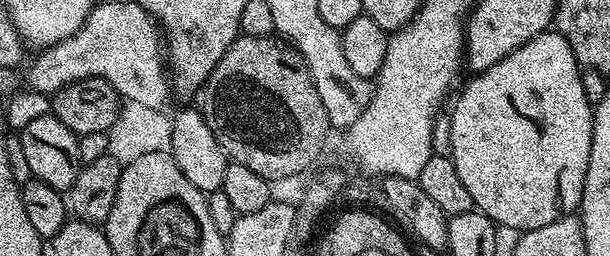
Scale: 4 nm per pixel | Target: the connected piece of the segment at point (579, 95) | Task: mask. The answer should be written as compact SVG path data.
M556 32L537 34L528 44L516 48L500 64L492 64L492 68L475 73L474 79L463 85L457 91L458 99L454 102L454 110L449 111L450 123L452 124L452 148L448 157L456 164L456 173L464 188L472 196L475 207L487 214L499 227L514 230L513 232L525 232L532 228L544 228L544 224L552 224L552 220L563 216L570 216L581 207L582 193L584 192L584 180L588 172L588 156L592 152L592 128L594 127L594 106L588 102L581 83L583 67L579 66L572 48L568 48L568 40Z

